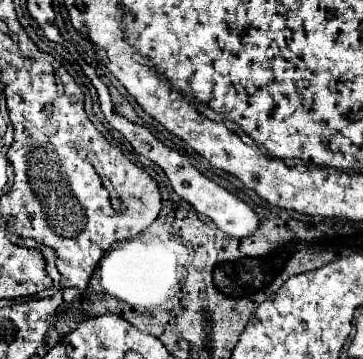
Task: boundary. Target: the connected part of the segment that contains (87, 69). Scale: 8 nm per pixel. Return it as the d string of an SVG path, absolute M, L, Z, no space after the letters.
M79 58L79 64L86 77L90 80L91 84L97 88L97 94L99 94L99 104L101 104L101 112L105 116L105 120L119 132L125 136L125 140L133 146L133 150L149 160L153 160L159 168L165 170L167 178L171 180L171 188L185 200L189 202L199 214L211 218L223 232L227 232L229 236L233 238L243 238L243 236L251 236L251 232L255 232L255 228L259 226L259 216L243 202L239 200L235 194L227 192L225 188L221 188L219 184L215 184L213 180L209 180L207 176L203 176L199 170L195 170L189 160L185 156L181 156L179 152L175 152L173 148L167 148L163 142L159 142L145 126L139 126L139 124L133 124L129 122L127 118L123 116L117 116L113 106L111 106L111 96L109 96L109 90L105 86L105 82L97 76L95 69L85 62L82 58Z

